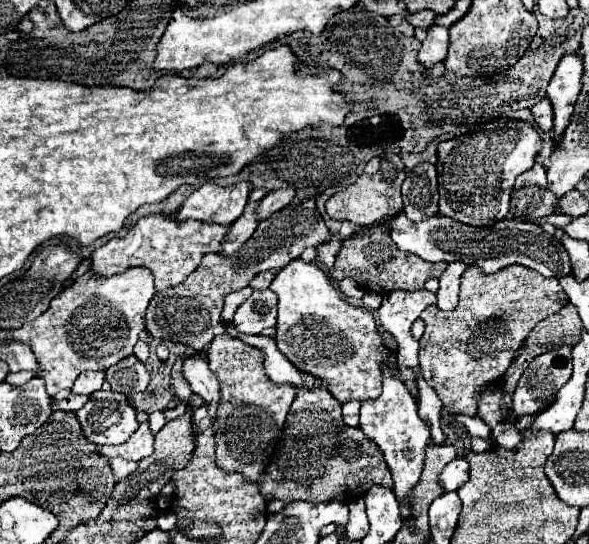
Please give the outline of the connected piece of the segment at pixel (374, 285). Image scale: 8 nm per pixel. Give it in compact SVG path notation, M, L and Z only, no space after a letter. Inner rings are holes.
M376 223L372 227L362 227L358 233L344 239L344 243L336 255L334 269L330 273L336 281L342 281L344 277L352 277L366 291L388 293L388 291L396 291L396 289L408 289L408 291L422 289L426 279L440 277L444 269L446 269L446 263L428 263L416 255L398 251L396 243L392 243L392 237L388 235L386 225Z

